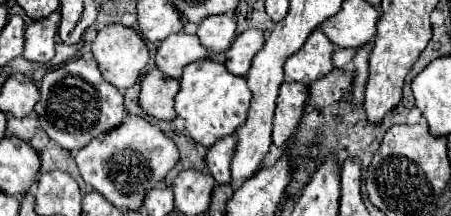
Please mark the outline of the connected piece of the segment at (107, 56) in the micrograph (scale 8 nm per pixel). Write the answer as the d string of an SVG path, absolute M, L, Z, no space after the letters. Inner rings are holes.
M115 23L115 25L103 27L97 33L97 39L93 41L93 57L99 63L103 79L109 81L111 85L115 85L117 89L125 91L125 89L129 89L131 85L137 83L143 67L149 61L149 51L147 51L145 41L141 39L141 35L135 29Z

